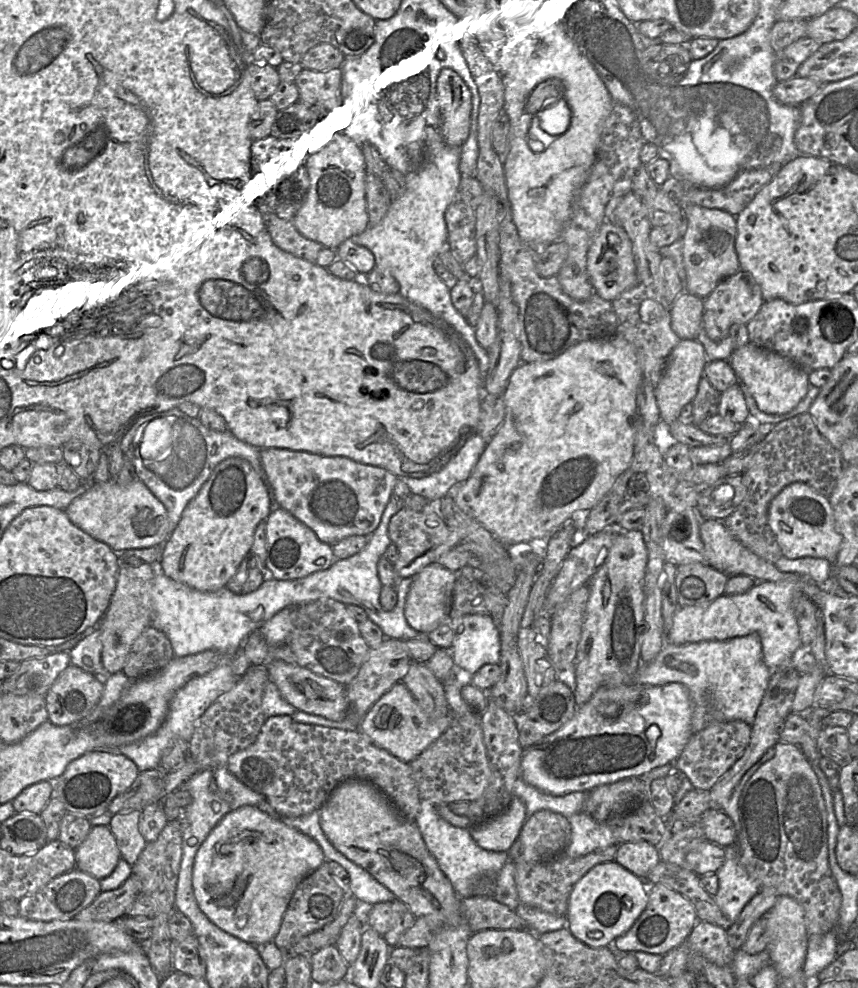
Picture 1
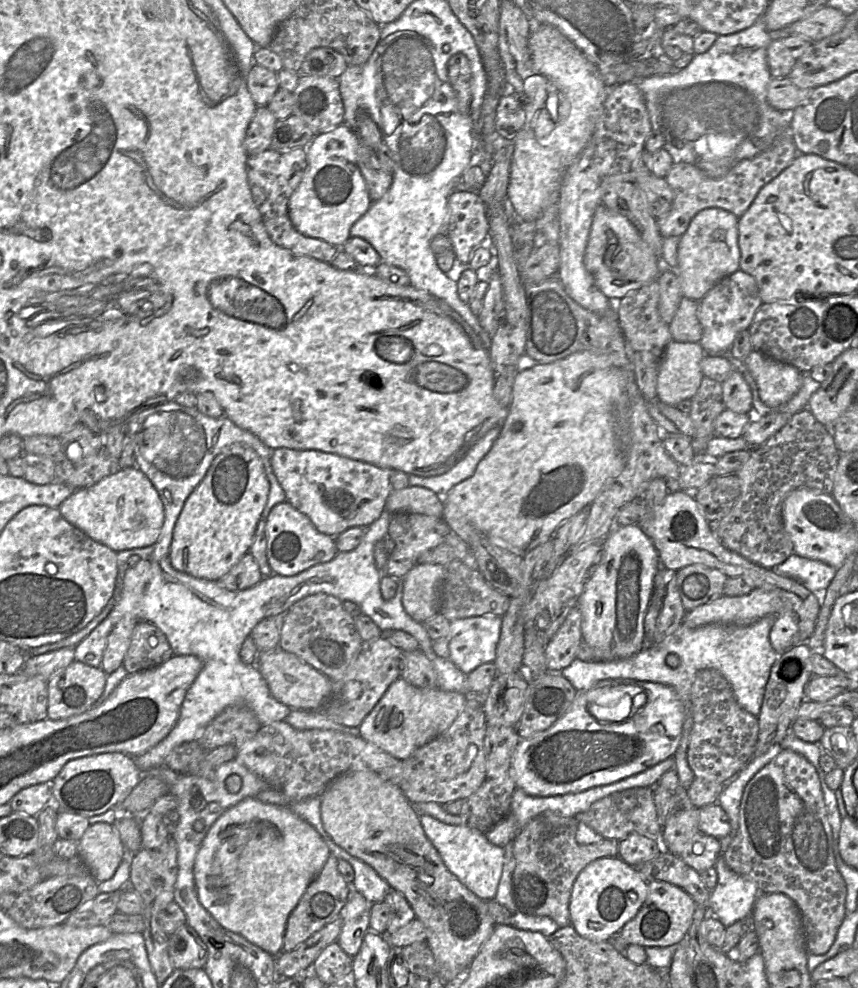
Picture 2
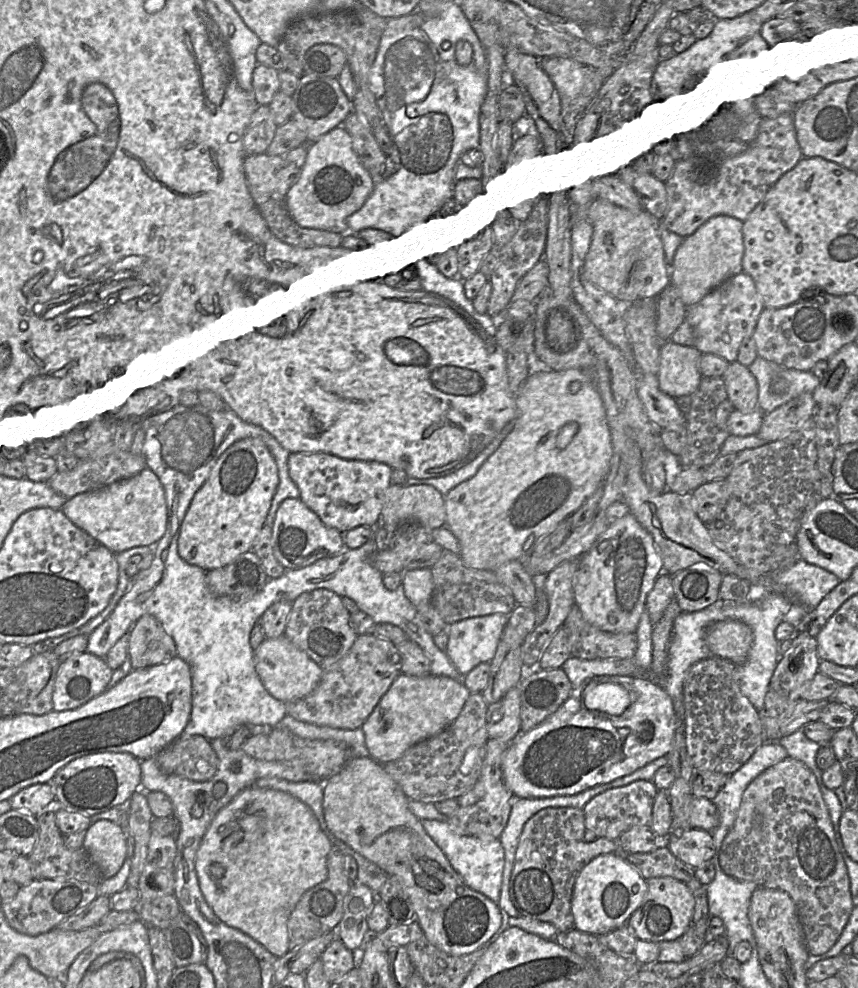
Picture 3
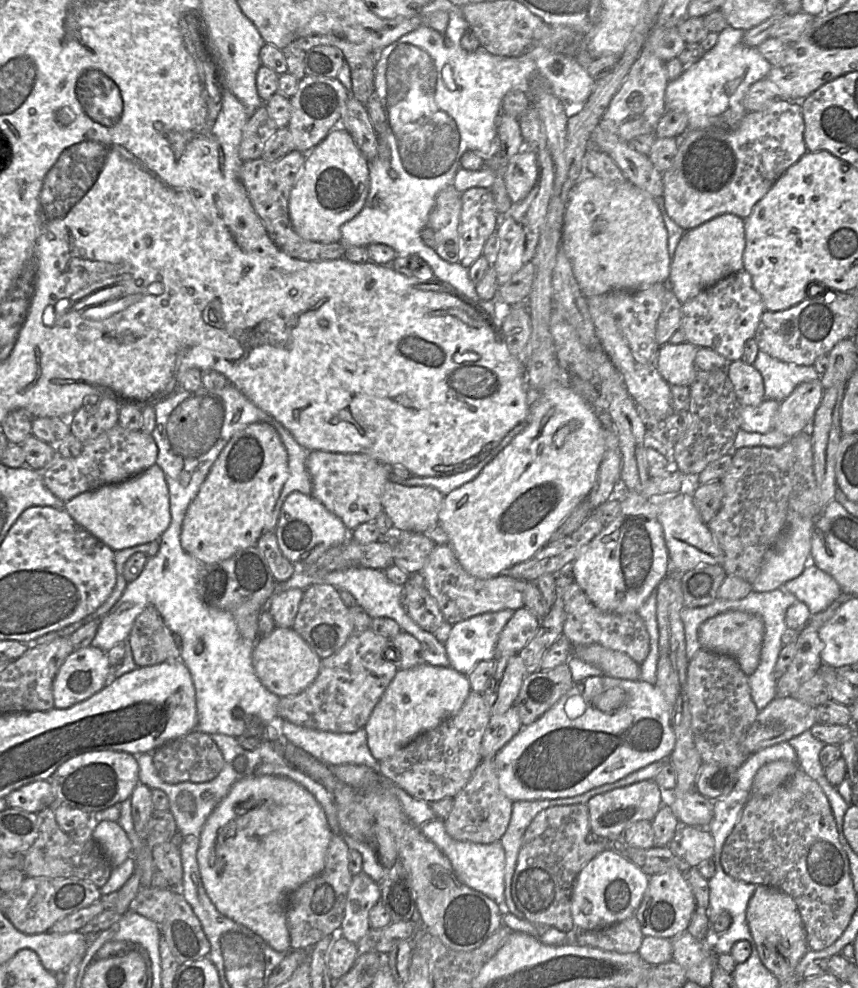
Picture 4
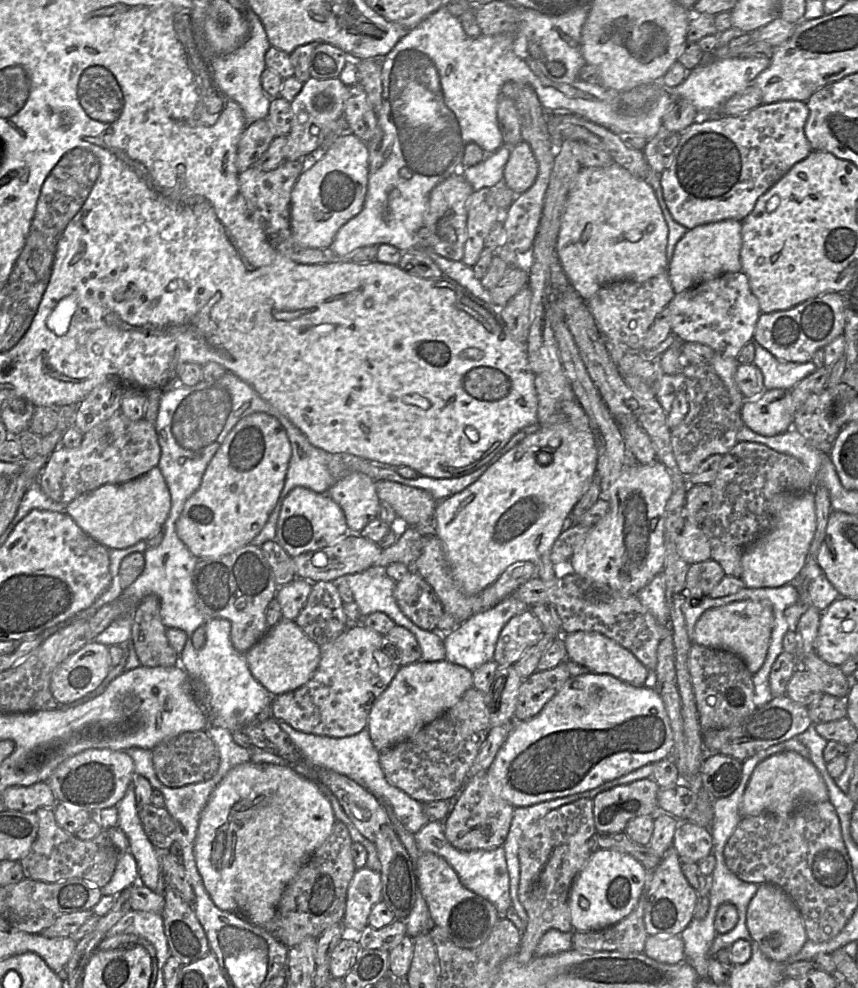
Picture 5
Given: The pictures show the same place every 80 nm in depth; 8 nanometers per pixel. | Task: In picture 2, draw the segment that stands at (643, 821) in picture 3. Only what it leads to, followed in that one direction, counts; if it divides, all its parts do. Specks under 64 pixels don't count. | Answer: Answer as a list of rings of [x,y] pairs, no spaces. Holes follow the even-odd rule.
[[[637,787],[613,793],[593,803],[578,820],[588,825],[604,839],[617,841],[633,833],[660,839],[663,829],[657,818],[653,787]]]

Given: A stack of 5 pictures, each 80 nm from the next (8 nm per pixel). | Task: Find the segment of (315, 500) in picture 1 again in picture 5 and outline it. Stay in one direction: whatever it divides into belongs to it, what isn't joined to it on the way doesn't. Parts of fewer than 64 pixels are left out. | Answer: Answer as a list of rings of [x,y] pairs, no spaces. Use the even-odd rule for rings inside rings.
[[[353,472],[339,479],[327,494],[342,508],[350,533],[360,534],[369,522],[378,518],[381,500],[376,491],[376,481],[362,472]]]

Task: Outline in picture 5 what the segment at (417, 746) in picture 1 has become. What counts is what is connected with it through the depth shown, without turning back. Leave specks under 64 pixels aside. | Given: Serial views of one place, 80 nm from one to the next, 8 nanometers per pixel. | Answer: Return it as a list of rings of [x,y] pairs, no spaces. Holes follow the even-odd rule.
[[[447,659],[420,661],[400,666],[389,686],[375,700],[367,729],[374,747],[381,753],[417,733],[426,724],[452,708],[473,687],[473,673]]]

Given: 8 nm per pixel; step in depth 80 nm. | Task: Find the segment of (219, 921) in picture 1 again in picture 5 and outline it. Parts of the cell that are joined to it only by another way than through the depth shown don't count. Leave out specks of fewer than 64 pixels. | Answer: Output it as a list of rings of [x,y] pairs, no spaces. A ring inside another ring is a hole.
[[[251,761],[233,767],[223,777],[210,795],[207,804],[201,813],[196,838],[194,841],[196,866],[211,900],[219,909],[237,913],[250,921],[252,924],[266,928],[266,925],[275,917],[277,905],[283,890],[295,877],[301,867],[309,861],[314,851],[330,836],[335,822],[336,817],[334,815],[331,803],[321,792],[318,784],[315,781],[312,781],[299,774],[292,767],[288,765],[266,763],[257,764]]]

